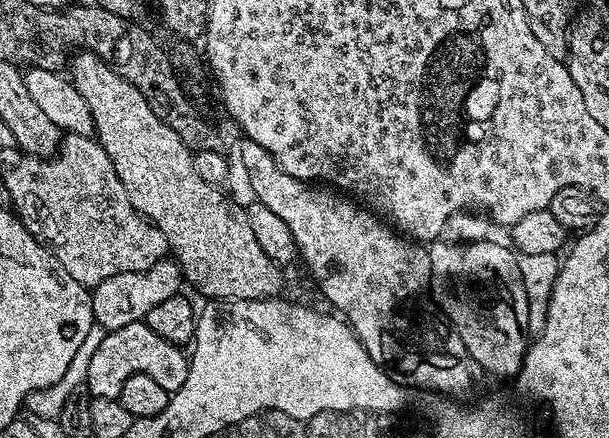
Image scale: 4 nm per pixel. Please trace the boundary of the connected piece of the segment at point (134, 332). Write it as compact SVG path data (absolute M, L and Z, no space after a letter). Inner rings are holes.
M145 320L124 324L124 328L116 328L102 334L100 348L92 352L92 360L88 360L88 376L85 387L96 398L117 398L120 396L120 388L124 388L124 382L130 376L147 374L156 380L165 390L179 390L188 380L188 368L190 359L187 351L181 346L174 346L164 336L156 336L152 328L148 328Z

